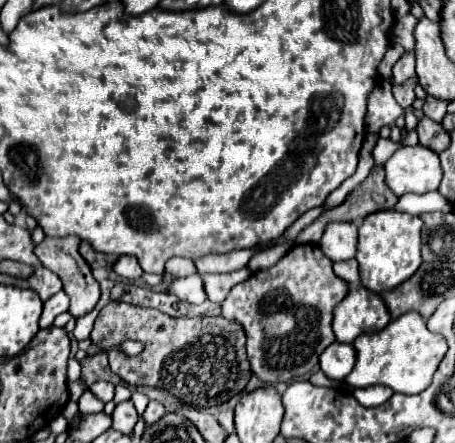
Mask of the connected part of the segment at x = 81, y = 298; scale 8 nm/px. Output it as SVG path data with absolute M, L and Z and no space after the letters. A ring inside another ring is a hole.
M45 237L39 245L35 245L35 255L37 255L39 263L41 263L45 269L53 271L53 273L63 281L63 289L65 289L65 293L67 293L69 299L71 299L69 313L71 313L75 319L79 319L79 317L83 317L85 313L93 311L95 305L97 305L99 299L101 299L101 287L99 287L99 283L93 279L87 261L79 255L79 243L81 243L79 237L63 237L63 239Z

